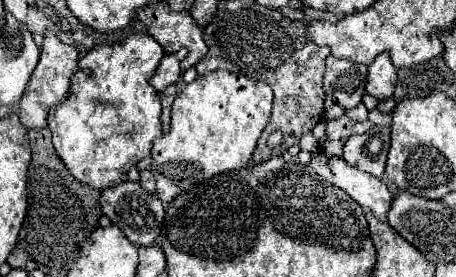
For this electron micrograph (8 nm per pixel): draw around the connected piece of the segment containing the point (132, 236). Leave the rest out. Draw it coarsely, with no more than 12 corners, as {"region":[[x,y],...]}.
{"region":[[139,182],[101,192],[105,214],[133,244],[151,246],[165,208]]}

